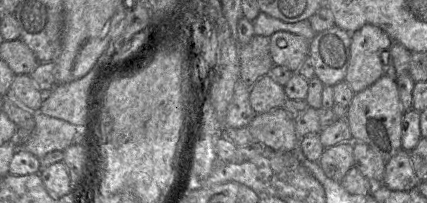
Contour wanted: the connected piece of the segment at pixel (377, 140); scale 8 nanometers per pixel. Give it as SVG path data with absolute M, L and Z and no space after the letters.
M384 74L371 86L353 94L345 119L352 140L366 143L387 162L402 149L401 134L404 113L396 81Z

